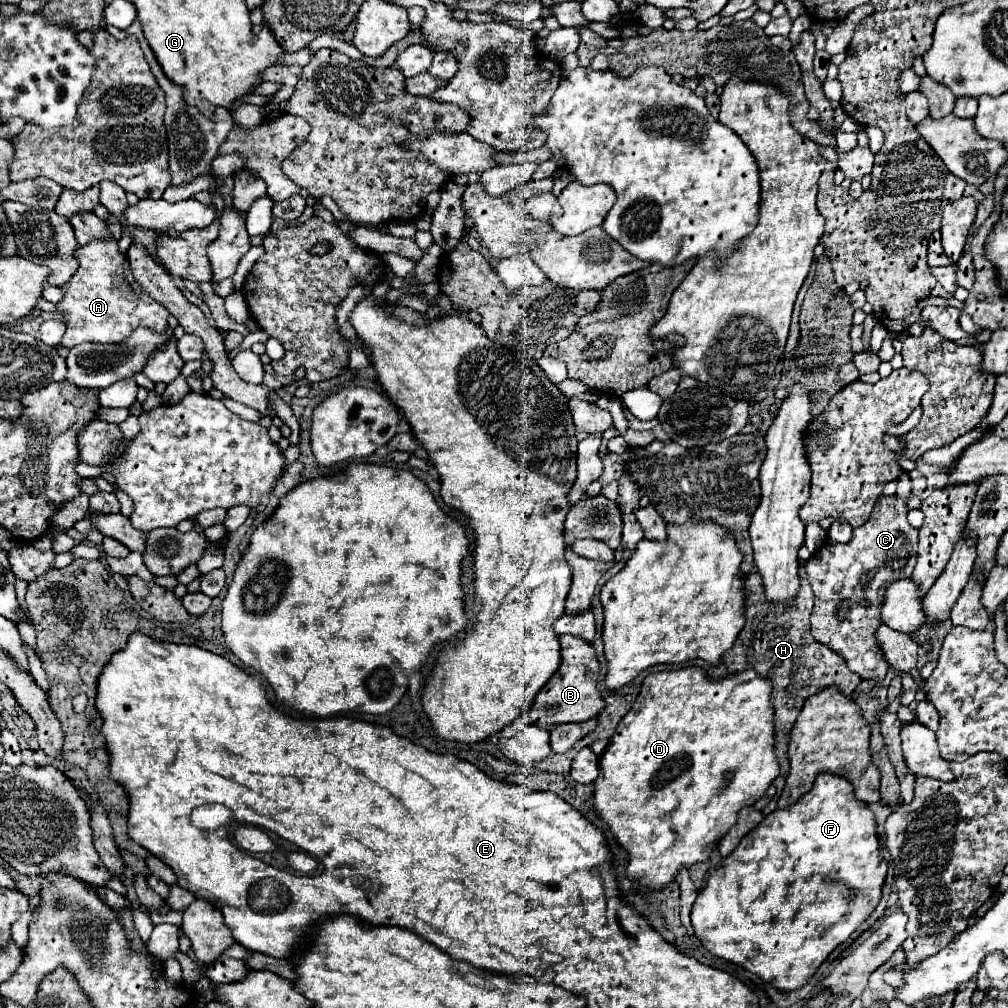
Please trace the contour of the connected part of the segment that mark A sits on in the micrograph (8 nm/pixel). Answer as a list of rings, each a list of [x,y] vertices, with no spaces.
[[[115,238],[89,242],[75,252],[75,258],[79,260],[79,270],[63,286],[65,296],[57,304],[67,322],[67,332],[63,336],[65,348],[73,348],[83,342],[123,342],[137,326],[149,326],[157,332],[165,330],[169,312],[159,302],[149,298],[135,282],[127,256],[117,252]]]

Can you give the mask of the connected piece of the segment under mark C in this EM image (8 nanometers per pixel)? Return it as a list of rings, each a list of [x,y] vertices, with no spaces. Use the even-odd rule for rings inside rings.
[[[881,496],[871,518],[853,530],[853,538],[847,544],[825,540],[805,564],[815,592],[811,614],[813,638],[835,650],[865,680],[883,680],[889,670],[889,662],[875,638],[881,626],[879,610],[883,608],[883,594],[891,582],[909,578],[917,560],[917,530],[907,522],[907,512],[907,500]]]

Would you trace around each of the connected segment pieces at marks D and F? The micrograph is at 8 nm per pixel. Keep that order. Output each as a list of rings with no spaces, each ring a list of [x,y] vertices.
[[[687,666],[681,670],[661,670],[661,672],[651,672],[641,686],[641,692],[629,710],[627,716],[621,718],[619,726],[615,728],[615,734],[607,746],[607,750],[601,754],[601,772],[599,778],[595,780],[595,810],[597,814],[609,824],[611,832],[619,840],[619,844],[629,852],[629,866],[627,866],[627,876],[647,884],[651,888],[663,888],[669,884],[681,868],[689,868],[699,862],[707,862],[709,854],[717,846],[717,842],[727,834],[727,830],[737,822],[737,814],[743,806],[755,804],[771,786],[771,782],[779,776],[779,762],[775,758],[775,728],[773,728],[773,706],[771,706],[771,690],[773,684],[767,678],[757,676],[753,670],[745,670],[727,678],[713,680],[705,674],[703,668],[697,666]]]
[[[819,774],[813,790],[807,792],[805,796],[801,796],[795,804],[785,806],[785,808],[777,808],[771,814],[767,814],[763,818],[763,822],[759,822],[759,826],[755,826],[755,830],[751,830],[751,834],[747,834],[741,844],[737,846],[735,852],[731,852],[727,858],[721,860],[721,864],[713,870],[709,870],[709,876],[705,880],[705,886],[701,888],[693,910],[691,910],[691,922],[695,928],[695,936],[701,940],[701,944],[713,954],[719,956],[723,960],[729,960],[733,964],[743,966],[745,970],[761,976],[767,984],[779,988],[779,990],[797,990],[801,988],[813,974],[815,970],[823,964],[823,960],[839,946],[843,944],[855,930],[859,924],[863,924],[867,920],[867,916],[875,910],[875,906],[881,900],[881,888],[887,876],[887,860],[881,856],[881,844],[879,844],[879,836],[877,836],[877,822],[873,812],[869,810],[869,806],[861,800],[855,798],[853,794],[853,786],[851,782],[847,782],[847,778],[837,776],[837,774]]]

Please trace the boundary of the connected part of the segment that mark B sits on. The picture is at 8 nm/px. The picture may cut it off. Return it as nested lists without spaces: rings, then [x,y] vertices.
[[[569,634],[561,636],[559,640],[561,640],[561,666],[551,676],[547,686],[539,690],[539,694],[533,698],[531,706],[525,712],[525,716],[535,726],[543,726],[545,730],[551,730],[553,726],[567,722],[587,722],[591,718],[597,718],[605,708],[605,700],[597,688],[601,668],[593,646],[587,644],[583,638]]]

